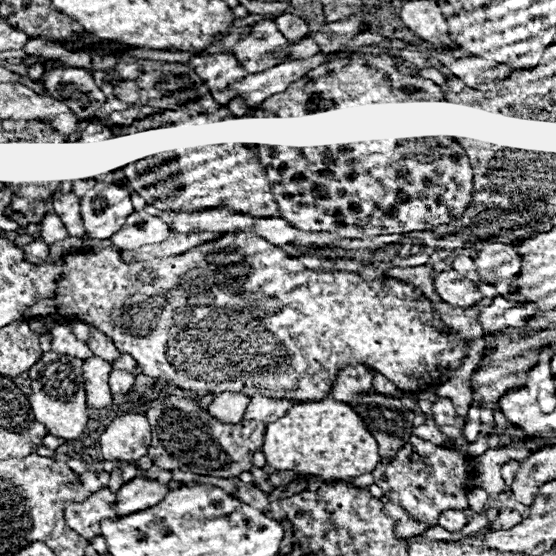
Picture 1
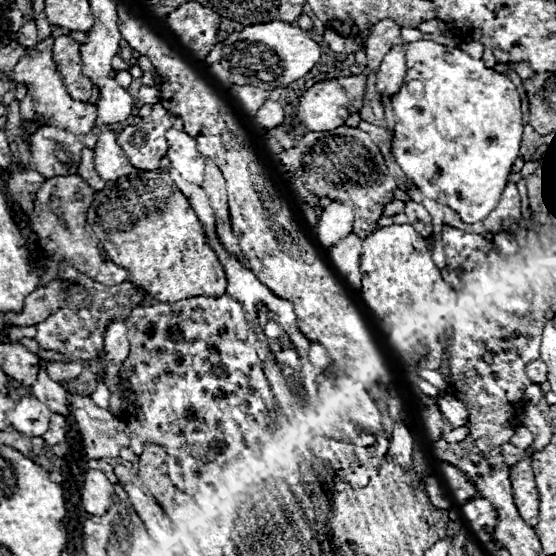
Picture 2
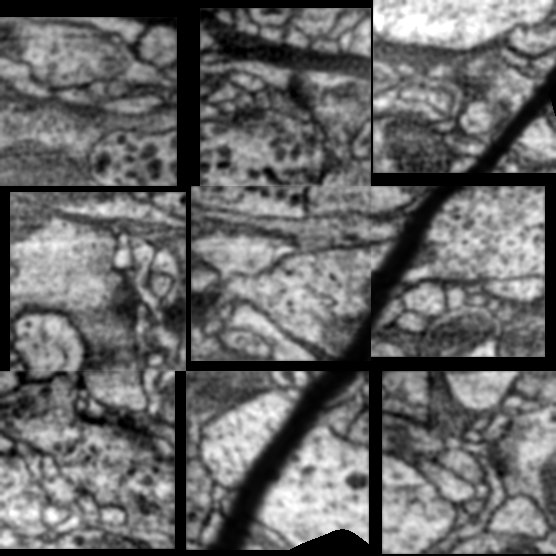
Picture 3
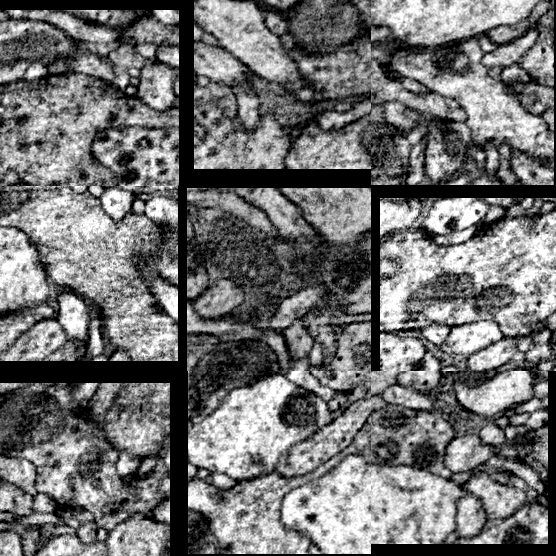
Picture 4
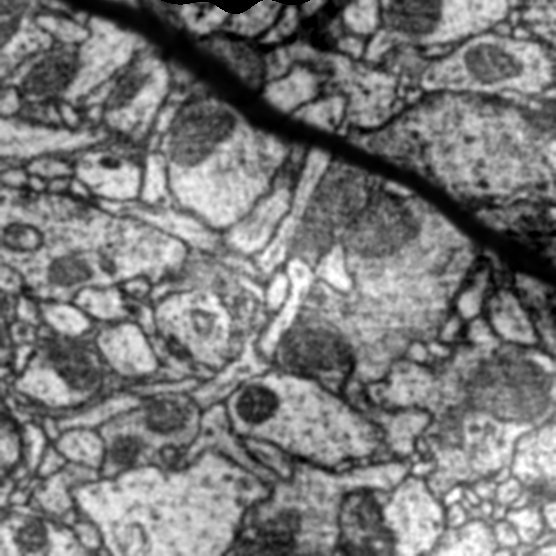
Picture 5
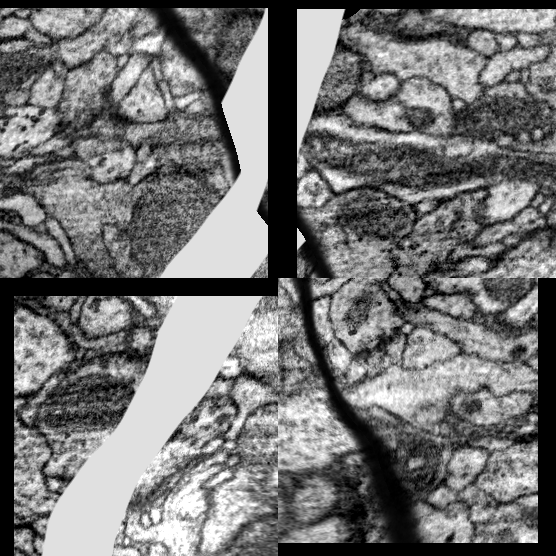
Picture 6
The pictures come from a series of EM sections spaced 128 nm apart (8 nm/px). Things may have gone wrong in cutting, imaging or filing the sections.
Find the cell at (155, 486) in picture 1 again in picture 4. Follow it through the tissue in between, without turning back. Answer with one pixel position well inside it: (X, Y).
(472, 517)

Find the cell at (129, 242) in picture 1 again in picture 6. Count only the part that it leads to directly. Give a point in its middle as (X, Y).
(504, 201)

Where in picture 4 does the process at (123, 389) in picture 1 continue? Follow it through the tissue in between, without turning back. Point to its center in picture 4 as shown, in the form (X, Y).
(498, 354)

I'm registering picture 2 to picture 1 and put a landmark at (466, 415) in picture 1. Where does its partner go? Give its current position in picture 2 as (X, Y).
(439, 423)

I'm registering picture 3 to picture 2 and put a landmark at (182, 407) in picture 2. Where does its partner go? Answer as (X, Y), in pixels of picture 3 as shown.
(218, 152)

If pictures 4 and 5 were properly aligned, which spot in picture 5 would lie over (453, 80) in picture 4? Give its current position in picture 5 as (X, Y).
(113, 54)

